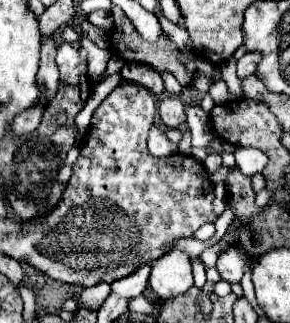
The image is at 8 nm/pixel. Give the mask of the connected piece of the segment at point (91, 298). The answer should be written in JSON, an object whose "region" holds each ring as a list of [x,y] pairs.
{"region":[[[102,282],[93,287],[86,287],[79,293],[79,307],[101,307],[101,301],[104,301],[110,293],[110,284]]]}

